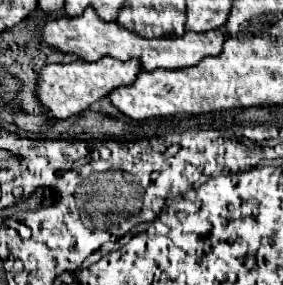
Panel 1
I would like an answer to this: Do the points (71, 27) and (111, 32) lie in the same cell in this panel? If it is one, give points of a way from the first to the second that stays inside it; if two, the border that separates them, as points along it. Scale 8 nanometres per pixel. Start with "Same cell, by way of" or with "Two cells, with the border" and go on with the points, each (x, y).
Same cell, by way of (90, 33)

